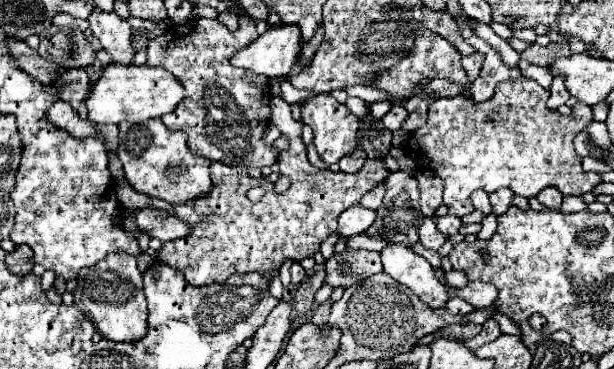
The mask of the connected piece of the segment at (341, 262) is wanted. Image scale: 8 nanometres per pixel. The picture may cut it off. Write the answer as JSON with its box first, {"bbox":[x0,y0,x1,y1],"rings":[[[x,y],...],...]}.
{"bbox":[324,248,382,286],"rings":[[[344,248],[342,252],[332,254],[324,262],[326,266],[326,278],[324,284],[328,286],[352,286],[354,282],[368,278],[370,274],[382,272],[380,252],[368,252],[368,250],[350,250]]]}

